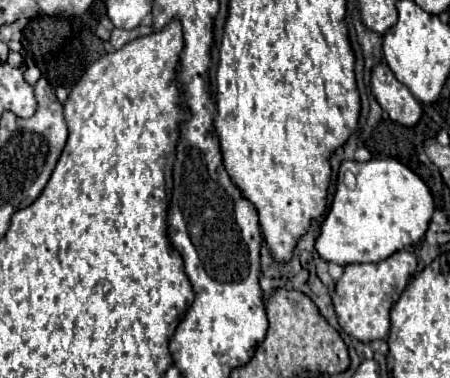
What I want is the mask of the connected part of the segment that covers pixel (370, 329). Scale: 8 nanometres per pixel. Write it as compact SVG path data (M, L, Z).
M405 250L395 252L393 256L377 262L377 264L349 264L345 266L345 272L335 288L335 312L339 318L341 328L361 340L361 342L373 342L383 340L389 334L389 310L399 300L401 292L409 284L411 274L417 268L417 256Z

